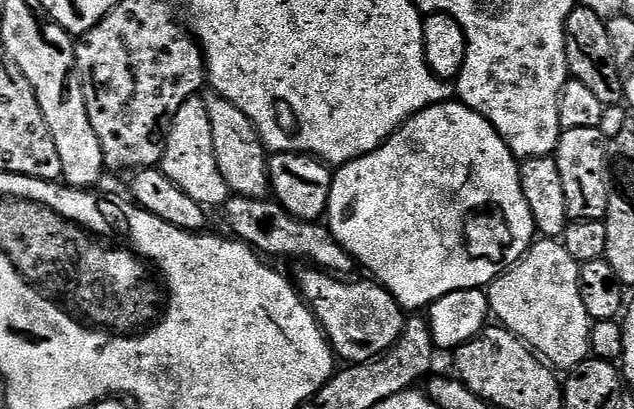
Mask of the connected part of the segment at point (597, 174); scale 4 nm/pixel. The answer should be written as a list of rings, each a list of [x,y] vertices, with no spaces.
[[[598,128],[563,130],[552,157],[560,168],[564,183],[564,201],[573,220],[603,220],[608,212],[610,195],[610,147]]]

